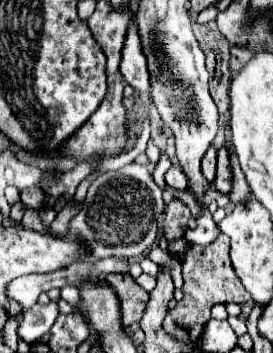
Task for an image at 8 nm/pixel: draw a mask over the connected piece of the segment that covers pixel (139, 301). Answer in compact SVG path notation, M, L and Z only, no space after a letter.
M108 274L104 282L110 284L120 298L124 326L128 328L132 322L140 322L148 304L148 292L140 288L130 274Z

